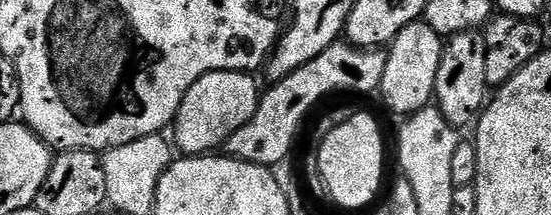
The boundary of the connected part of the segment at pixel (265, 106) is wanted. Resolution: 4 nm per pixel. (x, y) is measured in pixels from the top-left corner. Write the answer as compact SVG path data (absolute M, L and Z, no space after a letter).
M338 40L332 46L328 46L315 60L303 64L294 74L288 74L285 78L274 81L273 87L262 93L261 100L257 104L255 116L239 128L229 137L227 143L228 157L238 158L251 164L260 166L276 167L276 162L281 162L293 150L293 141L297 138L297 133L301 130L301 125L305 122L305 117L312 112L313 106L317 106L328 94L333 94L336 90L346 90L349 94L369 94L380 91L381 81L383 80L383 68L385 67L385 54L377 48L362 48L350 44L345 40Z

